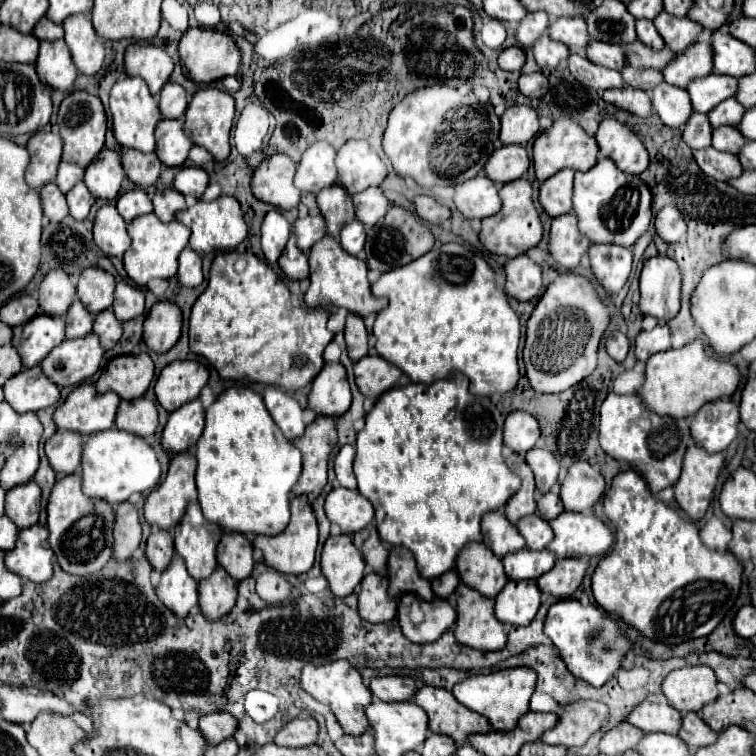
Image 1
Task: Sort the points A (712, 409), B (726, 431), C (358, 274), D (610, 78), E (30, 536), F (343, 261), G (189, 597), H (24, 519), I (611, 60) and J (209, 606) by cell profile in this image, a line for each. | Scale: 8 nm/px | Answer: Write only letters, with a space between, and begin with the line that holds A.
A B
C F
D
E
G
H
I
J

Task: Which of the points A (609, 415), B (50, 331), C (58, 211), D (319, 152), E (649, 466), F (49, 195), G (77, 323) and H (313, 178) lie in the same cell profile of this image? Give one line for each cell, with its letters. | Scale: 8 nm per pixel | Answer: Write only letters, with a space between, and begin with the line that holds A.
A E
B
C F
D H
G

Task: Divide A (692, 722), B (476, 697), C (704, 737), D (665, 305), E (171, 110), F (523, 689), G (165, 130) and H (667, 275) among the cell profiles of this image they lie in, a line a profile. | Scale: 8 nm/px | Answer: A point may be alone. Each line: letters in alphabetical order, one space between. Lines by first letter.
A C
B F
D H
E
G

